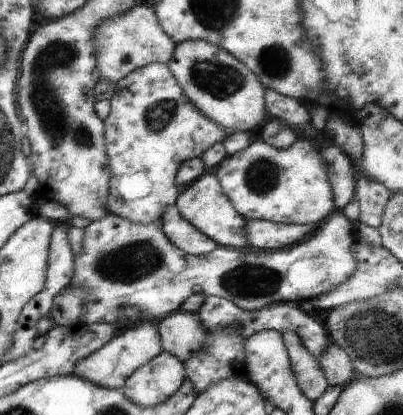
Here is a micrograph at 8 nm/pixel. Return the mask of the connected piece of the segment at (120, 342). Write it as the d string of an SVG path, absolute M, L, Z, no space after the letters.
M141 320L139 324L127 326L123 332L115 335L105 347L86 356L75 367L75 374L85 380L106 389L122 389L126 380L150 360L157 358L163 352L162 339L158 332L156 321Z

